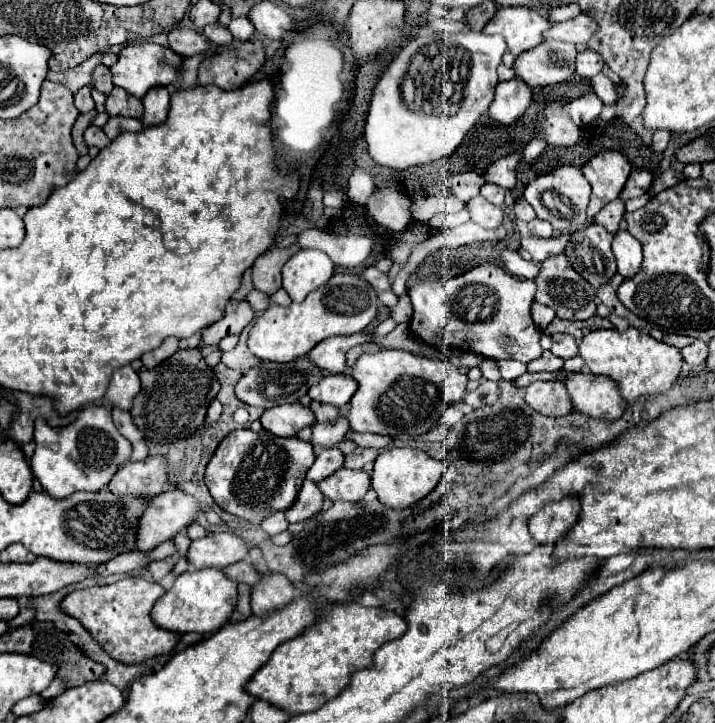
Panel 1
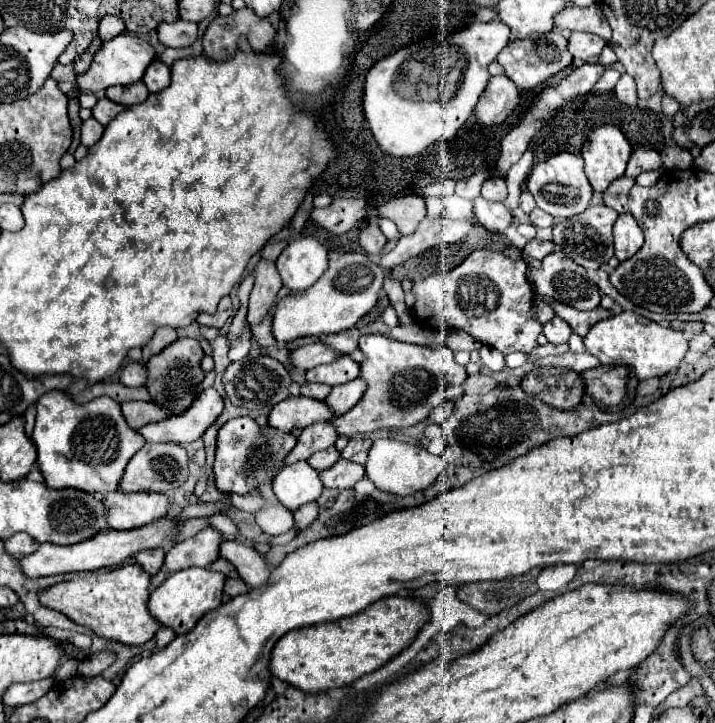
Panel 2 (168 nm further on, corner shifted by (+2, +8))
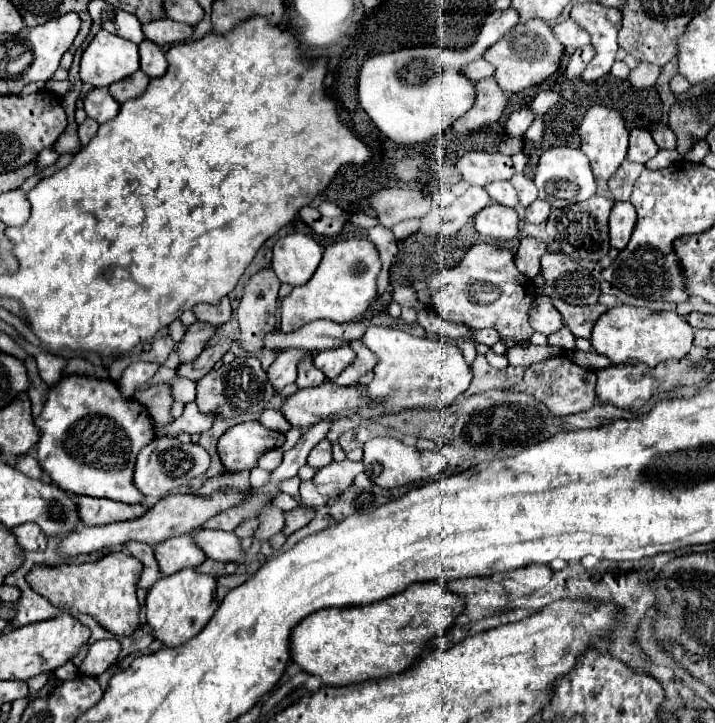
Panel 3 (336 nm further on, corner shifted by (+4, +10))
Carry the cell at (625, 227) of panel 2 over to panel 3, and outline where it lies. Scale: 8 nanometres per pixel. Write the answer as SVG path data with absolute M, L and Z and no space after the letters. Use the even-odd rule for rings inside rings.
M614 203L612 213L610 213L610 245L618 251L626 247L630 241L630 235L634 233L636 227L636 211L632 203Z

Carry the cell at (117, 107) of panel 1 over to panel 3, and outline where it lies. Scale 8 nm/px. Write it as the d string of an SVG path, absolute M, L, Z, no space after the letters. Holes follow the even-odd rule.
M136 71L134 75L122 79L122 81L116 81L112 83L108 89L110 89L110 95L118 101L118 103L124 103L124 101L130 101L130 99L136 99L140 95L144 95L146 87L148 87L148 77L142 73L142 71Z

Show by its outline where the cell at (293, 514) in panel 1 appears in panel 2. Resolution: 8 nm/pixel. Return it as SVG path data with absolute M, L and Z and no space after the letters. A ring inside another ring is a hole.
M306 461L280 469L274 477L274 493L290 511L296 511L304 503L312 503L322 493L322 481Z

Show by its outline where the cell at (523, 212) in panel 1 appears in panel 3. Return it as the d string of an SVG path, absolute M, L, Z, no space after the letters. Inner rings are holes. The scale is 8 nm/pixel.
M514 175L514 177L510 179L510 183L512 183L514 189L518 191L518 199L520 199L520 203L522 203L524 207L528 207L528 205L536 199L536 195L538 195L536 185L534 185L534 181L528 179L526 175Z

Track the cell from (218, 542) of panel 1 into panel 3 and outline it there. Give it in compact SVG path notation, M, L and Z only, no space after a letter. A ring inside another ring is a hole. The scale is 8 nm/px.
M190 533L166 539L154 549L162 575L172 575L184 567L198 567L206 561L206 555L202 555L202 549L194 543Z

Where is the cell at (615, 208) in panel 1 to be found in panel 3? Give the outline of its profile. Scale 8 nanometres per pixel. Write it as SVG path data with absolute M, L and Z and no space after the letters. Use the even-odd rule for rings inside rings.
M624 161L622 167L618 167L618 171L608 179L608 189L614 197L614 201L628 201L630 199L632 185L642 171L644 171L642 163Z

